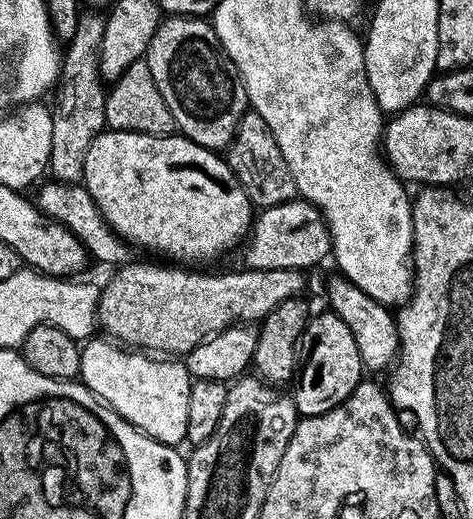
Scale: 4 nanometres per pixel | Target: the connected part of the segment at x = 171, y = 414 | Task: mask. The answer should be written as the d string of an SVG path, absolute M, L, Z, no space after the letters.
M93 337L81 347L81 374L80 382L86 389L97 396L101 402L106 403L112 411L119 413L132 427L138 427L147 437L168 447L177 447L186 442L187 433L187 404L191 398L193 383L184 362L173 357L154 357L149 353L142 353L137 349L130 349L118 345L108 338Z

